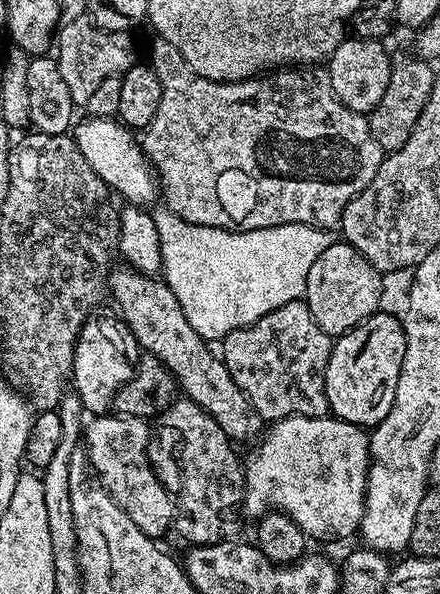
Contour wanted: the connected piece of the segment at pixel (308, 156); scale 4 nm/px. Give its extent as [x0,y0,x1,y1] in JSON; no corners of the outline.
[143,36,383,231]

